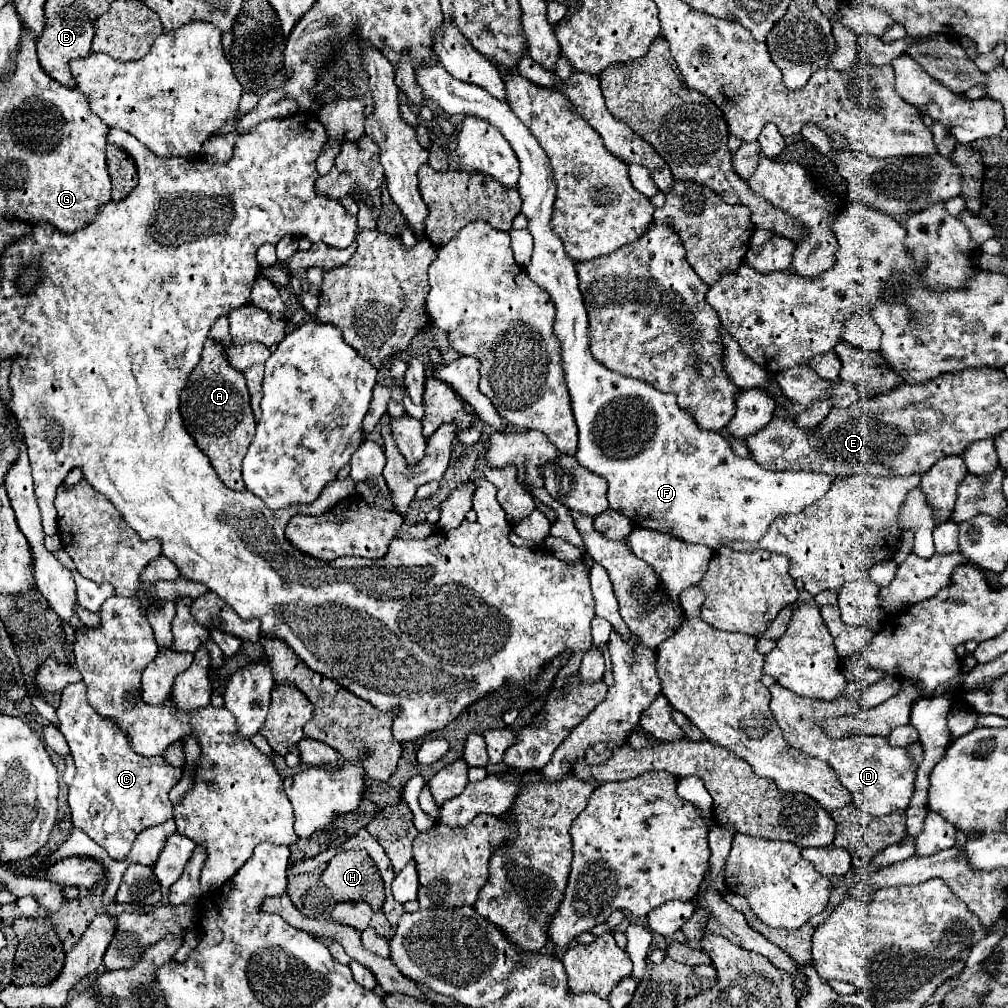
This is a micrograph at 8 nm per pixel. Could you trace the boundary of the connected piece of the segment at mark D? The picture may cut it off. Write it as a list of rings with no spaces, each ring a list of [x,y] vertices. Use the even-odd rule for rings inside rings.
[[[779,683],[769,687],[771,691],[771,711],[783,729],[785,741],[813,757],[819,757],[821,761],[827,761],[835,773],[841,785],[853,795],[853,805],[863,809],[865,813],[873,817],[885,817],[893,811],[903,811],[909,807],[909,801],[913,797],[913,781],[915,781],[915,765],[909,759],[905,749],[893,749],[889,747],[885,737],[875,735],[853,735],[843,739],[829,739],[823,735],[815,723],[827,717],[841,717],[841,715],[853,715],[859,711],[857,699],[835,699],[831,703],[817,701],[809,697],[797,697],[793,691],[781,687]]]

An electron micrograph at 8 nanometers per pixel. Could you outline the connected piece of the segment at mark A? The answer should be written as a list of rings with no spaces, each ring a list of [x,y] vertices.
[[[207,339],[201,361],[193,369],[189,383],[181,393],[179,409],[187,431],[191,433],[199,449],[211,459],[211,465],[217,471],[219,479],[227,487],[241,491],[245,487],[241,477],[241,461],[251,439],[255,437],[255,421],[249,405],[245,377],[227,363],[227,357],[219,343]]]

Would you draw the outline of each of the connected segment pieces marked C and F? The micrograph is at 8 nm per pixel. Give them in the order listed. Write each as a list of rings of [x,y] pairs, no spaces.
[[[69,683],[63,689],[57,717],[77,767],[77,775],[69,785],[71,821],[101,845],[111,859],[123,861],[141,831],[173,817],[173,805],[167,795],[181,779],[181,769],[171,767],[163,757],[135,755],[131,739],[127,739],[119,723],[103,719],[87,703],[83,683]]]
[[[439,63],[429,67],[419,67],[415,75],[417,75],[417,85],[421,87],[425,99],[437,103],[447,115],[471,115],[493,123],[517,153],[517,159],[521,163],[521,177],[517,183],[523,199],[521,211],[523,215],[527,215],[529,231],[535,239],[535,251],[525,271],[533,283],[549,291],[551,301],[555,303],[557,309],[555,335],[561,343],[561,367],[565,373],[565,385],[569,389],[571,407],[579,429],[579,449],[575,457],[591,473],[607,479],[609,507],[633,519],[637,527],[663,531],[691,543],[703,543],[709,549],[717,551],[723,545],[727,545],[727,541],[735,541],[735,539],[759,541],[767,533],[767,527],[779,515],[797,515],[807,505],[827,495],[829,487],[841,477],[829,477],[811,471],[767,471],[761,465],[757,465],[753,459],[741,459],[733,455],[729,441],[721,433],[697,429],[693,417],[687,411],[679,409],[673,393],[661,393],[641,379],[623,377],[621,373],[609,371],[607,367],[595,361],[589,349],[589,319],[583,297],[577,287],[579,281],[575,273],[575,261],[565,253],[561,239],[551,231],[551,211],[553,211],[551,207],[555,201],[557,187],[555,187],[551,163],[547,163],[547,153],[539,147],[535,135],[531,137],[531,131],[527,131],[525,123],[519,121],[517,115],[513,115],[511,107],[495,99],[481,87],[467,85],[455,79],[445,71],[445,67],[439,67]]]

